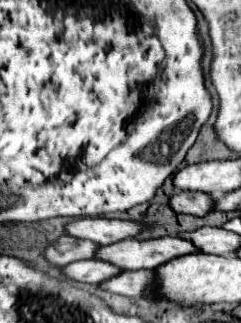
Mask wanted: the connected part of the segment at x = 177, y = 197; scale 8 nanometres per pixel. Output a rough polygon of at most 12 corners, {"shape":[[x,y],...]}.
{"shape":[[177,191],[171,195],[175,213],[203,217],[215,209],[209,193]]}

